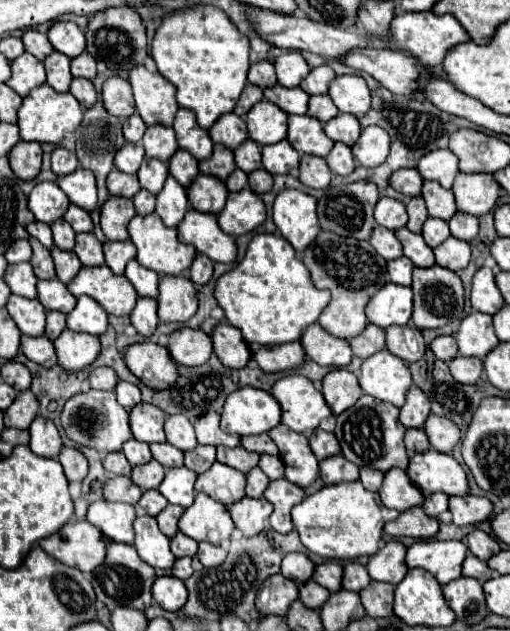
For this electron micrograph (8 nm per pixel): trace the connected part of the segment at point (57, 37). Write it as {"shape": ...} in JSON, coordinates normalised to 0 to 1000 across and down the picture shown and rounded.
{"shape":[[[108,35],[96,51],[96,67],[104,70],[104,76],[135,92],[155,89],[167,79],[167,54],[159,51],[159,44],[147,35]]]}

